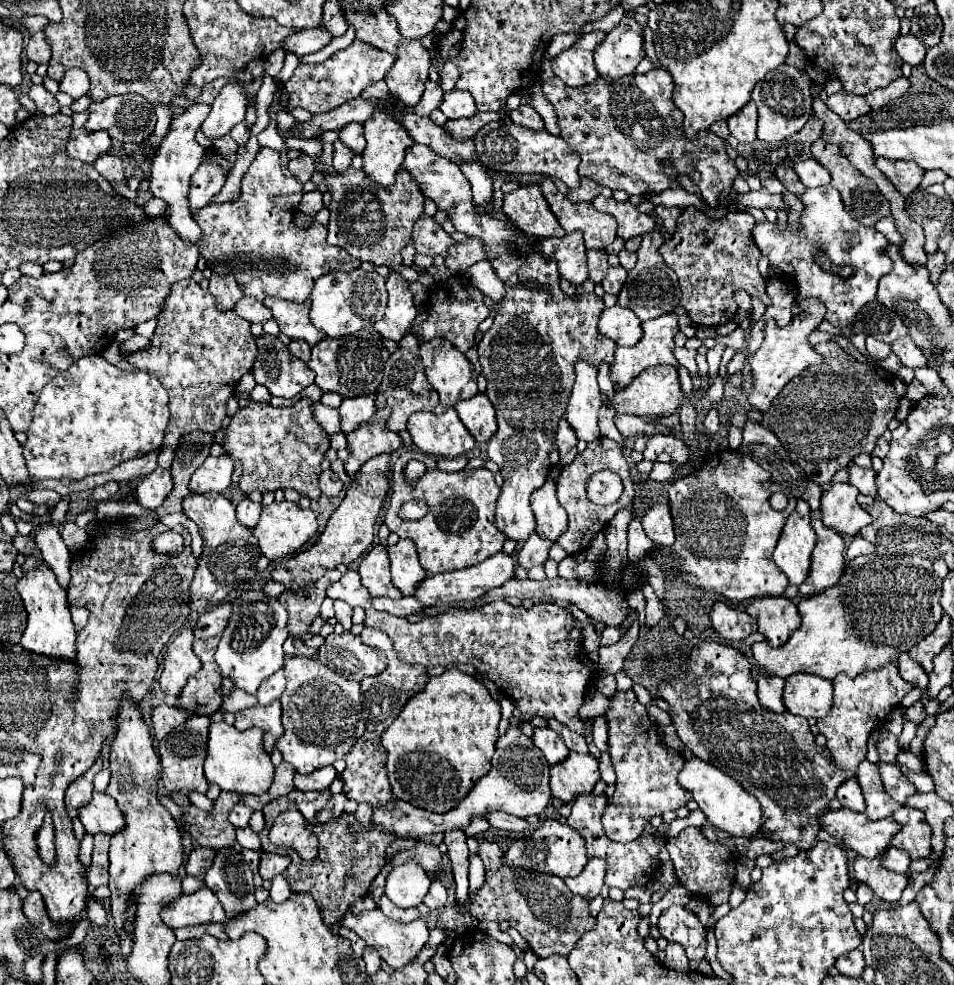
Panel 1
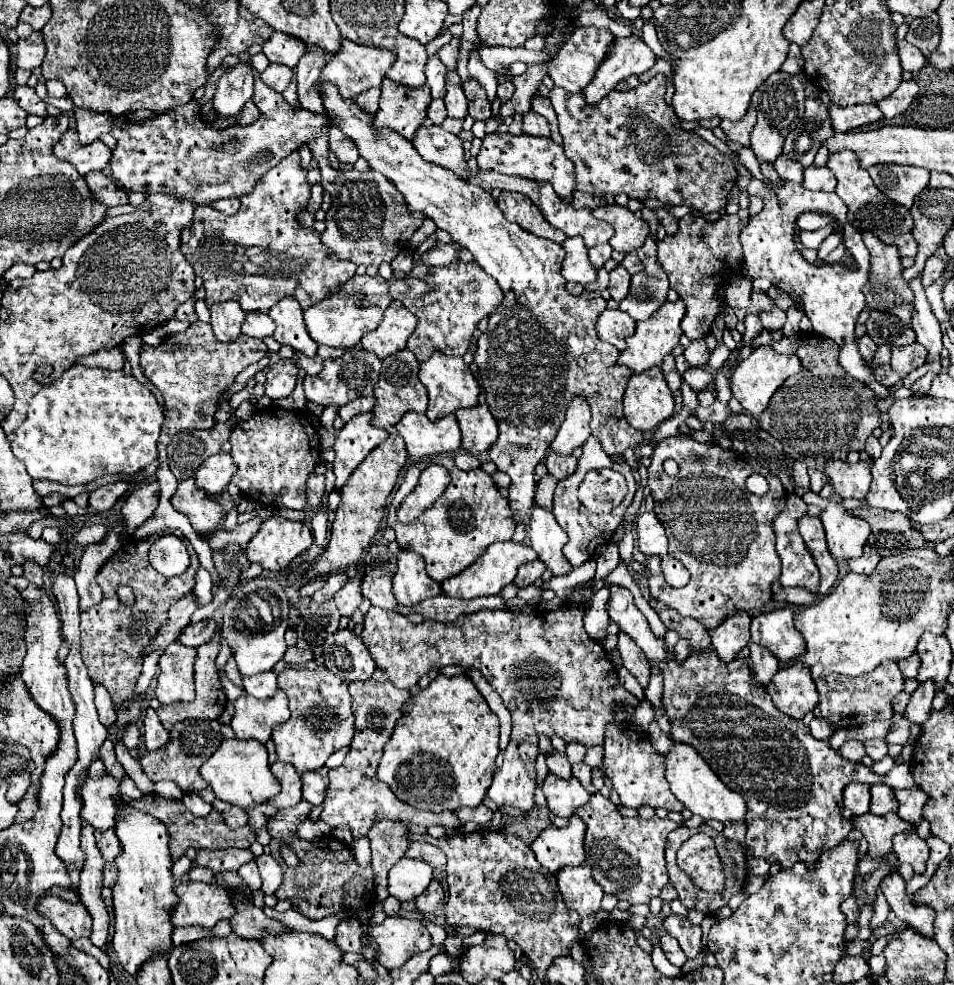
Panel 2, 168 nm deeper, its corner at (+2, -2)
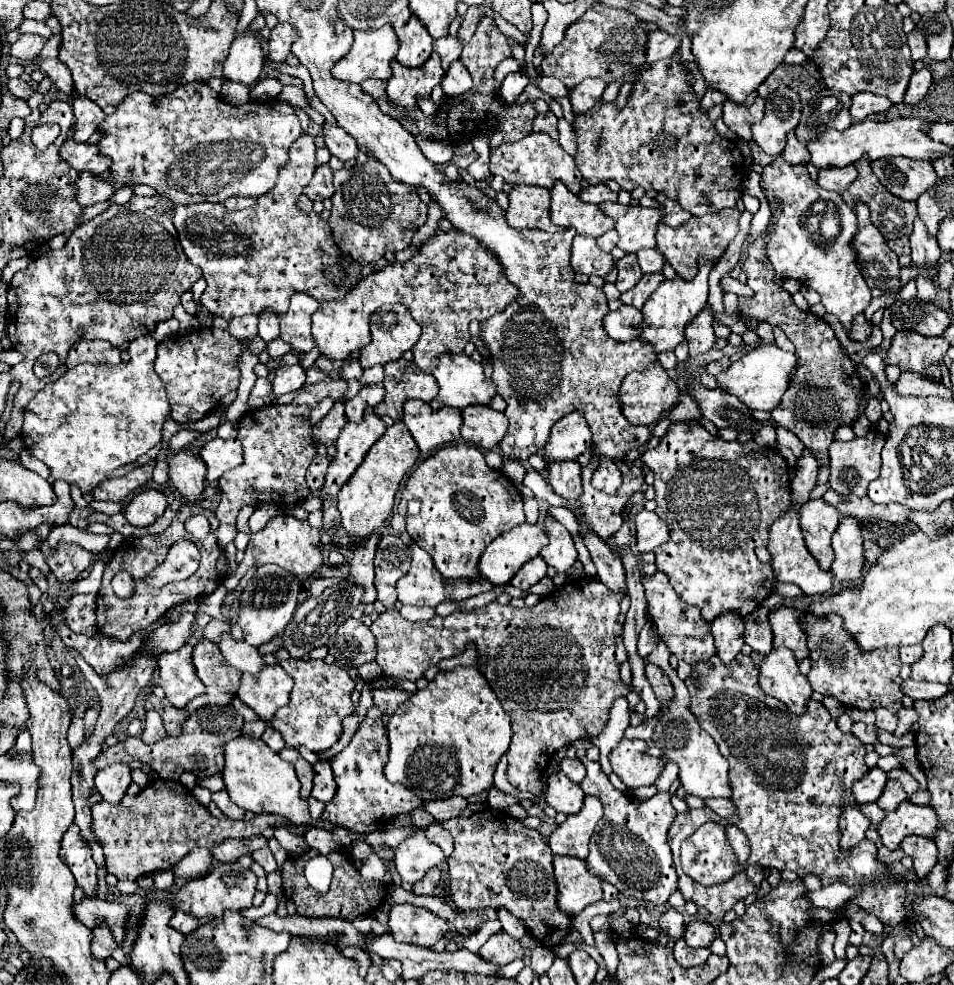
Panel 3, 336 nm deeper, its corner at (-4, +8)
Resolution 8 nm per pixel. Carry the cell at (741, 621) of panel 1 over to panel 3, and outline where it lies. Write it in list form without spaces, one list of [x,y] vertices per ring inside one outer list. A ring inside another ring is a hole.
[[[737,611],[719,615],[711,621],[711,633],[715,639],[717,655],[721,657],[723,663],[731,663],[745,643],[743,623],[745,623],[745,617],[741,617]]]

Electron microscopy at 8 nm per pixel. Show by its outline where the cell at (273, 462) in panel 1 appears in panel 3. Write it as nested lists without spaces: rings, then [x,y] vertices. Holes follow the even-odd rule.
[[[329,379],[327,385],[305,385],[297,401],[279,405],[271,403],[261,409],[249,411],[241,423],[239,423],[239,441],[243,443],[243,457],[245,461],[237,467],[227,471],[223,479],[219,479],[219,487],[223,491],[221,503],[215,511],[219,519],[217,539],[221,545],[227,545],[235,539],[235,517],[239,509],[247,503],[257,505],[259,501],[271,501],[271,503],[283,503],[283,501],[303,501],[311,491],[305,483],[305,471],[311,463],[311,459],[317,455],[317,447],[311,433],[311,421],[309,413],[313,407],[325,399],[331,397],[331,391],[337,393],[337,389],[347,389],[347,381],[341,379]]]

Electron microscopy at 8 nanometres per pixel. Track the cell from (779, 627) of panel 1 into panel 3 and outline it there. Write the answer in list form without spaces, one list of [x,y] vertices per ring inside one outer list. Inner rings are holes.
[[[779,607],[769,615],[773,629],[773,647],[789,647],[799,661],[809,655],[807,633],[801,627],[801,619],[803,613],[793,607]]]

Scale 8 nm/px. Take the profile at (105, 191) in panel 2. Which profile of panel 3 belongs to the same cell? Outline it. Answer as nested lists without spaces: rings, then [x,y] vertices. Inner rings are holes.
[[[83,171],[77,179],[77,201],[83,207],[93,205],[97,201],[107,201],[111,199],[113,193],[115,193],[115,185],[103,177],[87,175],[87,171]]]

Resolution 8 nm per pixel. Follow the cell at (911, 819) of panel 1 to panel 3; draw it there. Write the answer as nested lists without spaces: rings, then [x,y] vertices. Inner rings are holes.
[[[911,835],[903,839],[901,849],[915,861],[915,873],[919,879],[925,879],[933,865],[937,863],[937,845],[933,839],[923,839],[919,835]]]

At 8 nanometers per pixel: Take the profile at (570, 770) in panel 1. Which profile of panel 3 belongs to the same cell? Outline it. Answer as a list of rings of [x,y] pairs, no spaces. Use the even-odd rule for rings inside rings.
[[[561,771],[549,775],[547,791],[545,791],[545,801],[549,807],[565,815],[571,815],[583,807],[583,799],[585,799],[585,791],[581,789],[581,785],[567,779],[567,775],[563,775]]]

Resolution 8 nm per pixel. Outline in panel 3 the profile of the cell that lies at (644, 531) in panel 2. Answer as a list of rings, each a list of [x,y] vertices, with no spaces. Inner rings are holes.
[[[639,511],[635,515],[635,529],[637,529],[637,551],[653,551],[655,547],[667,543],[669,529],[667,523],[655,511]]]

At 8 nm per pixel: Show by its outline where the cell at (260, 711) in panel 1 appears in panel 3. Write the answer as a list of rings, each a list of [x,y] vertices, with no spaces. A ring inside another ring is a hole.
[[[267,665],[259,675],[243,675],[237,697],[263,721],[271,721],[275,711],[289,703],[293,679],[279,667]]]

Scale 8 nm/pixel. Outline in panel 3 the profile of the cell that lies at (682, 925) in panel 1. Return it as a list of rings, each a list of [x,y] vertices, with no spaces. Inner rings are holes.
[[[689,921],[685,927],[685,941],[689,947],[709,947],[715,939],[715,929],[705,921]]]

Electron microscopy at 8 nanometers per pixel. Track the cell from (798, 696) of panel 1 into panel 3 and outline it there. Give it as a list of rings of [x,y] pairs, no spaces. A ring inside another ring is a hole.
[[[773,649],[759,663],[759,671],[759,685],[767,695],[783,701],[791,713],[807,711],[813,689],[809,679],[799,671],[791,649]]]

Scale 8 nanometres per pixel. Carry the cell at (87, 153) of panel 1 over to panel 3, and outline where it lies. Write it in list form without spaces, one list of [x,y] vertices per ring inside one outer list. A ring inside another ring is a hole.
[[[67,139],[59,155],[75,169],[75,171],[91,171],[95,175],[103,175],[111,167],[111,159],[103,157],[97,143],[77,143],[75,139]]]

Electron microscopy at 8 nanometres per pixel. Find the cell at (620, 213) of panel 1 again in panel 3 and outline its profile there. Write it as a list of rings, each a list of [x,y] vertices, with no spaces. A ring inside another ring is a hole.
[[[601,203],[599,209],[615,221],[619,233],[617,247],[625,253],[637,253],[645,247],[655,247],[655,233],[661,219],[661,211],[641,205],[621,205],[621,203]]]

